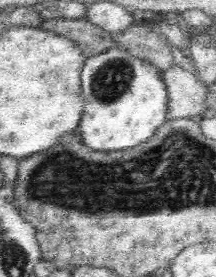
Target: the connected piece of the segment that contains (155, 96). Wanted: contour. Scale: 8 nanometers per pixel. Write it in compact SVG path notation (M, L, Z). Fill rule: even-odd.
M113 46L85 60L82 74L84 112L79 130L87 146L97 151L119 151L145 143L165 123L169 90L161 70L149 60L134 56L123 46Z

